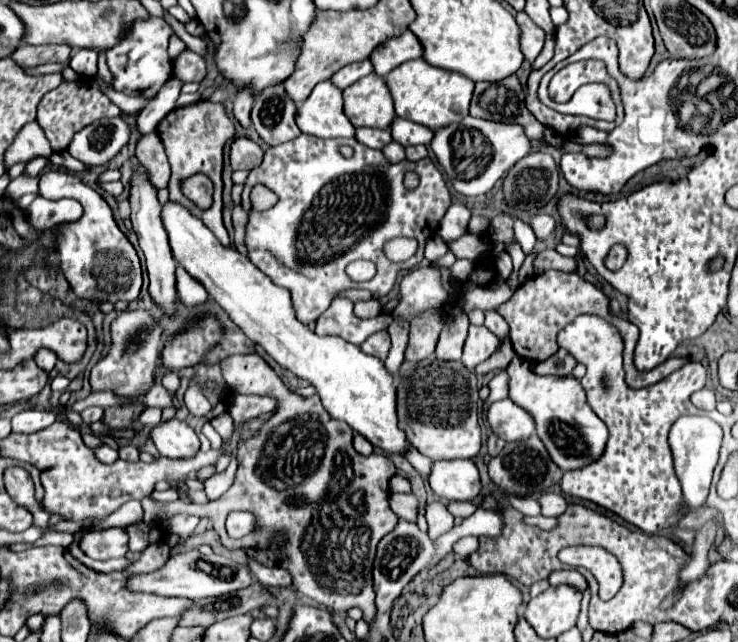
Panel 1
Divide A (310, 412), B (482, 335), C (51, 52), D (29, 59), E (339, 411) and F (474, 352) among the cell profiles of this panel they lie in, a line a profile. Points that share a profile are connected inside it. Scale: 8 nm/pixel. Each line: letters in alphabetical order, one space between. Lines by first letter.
A
B F
C D
E

